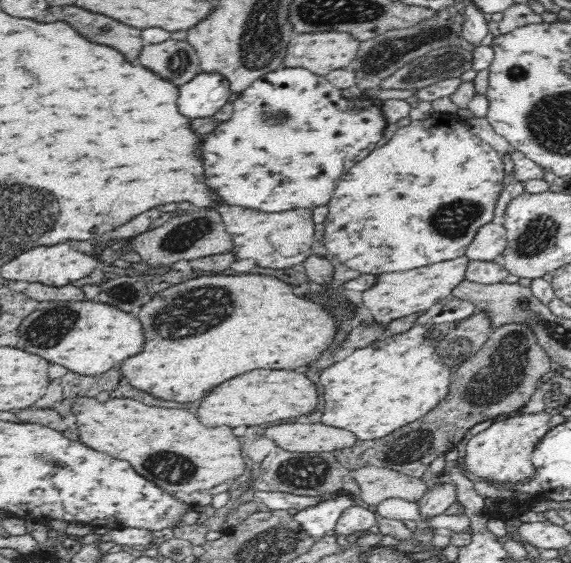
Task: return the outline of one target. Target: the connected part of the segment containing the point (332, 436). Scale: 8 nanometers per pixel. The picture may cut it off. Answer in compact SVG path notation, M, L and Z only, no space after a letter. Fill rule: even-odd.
M286 423L277 424L266 428L263 432L263 438L273 440L277 447L287 452L315 453L329 452L349 448L356 443L356 437L352 432L341 428L333 428L319 423Z

